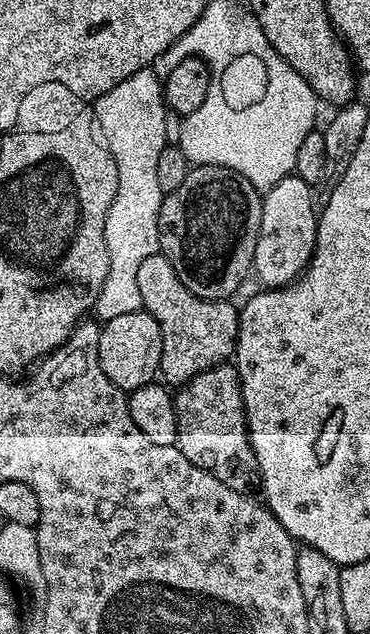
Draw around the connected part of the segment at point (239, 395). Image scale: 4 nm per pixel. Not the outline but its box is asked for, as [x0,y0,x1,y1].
[174,365,260,495]

